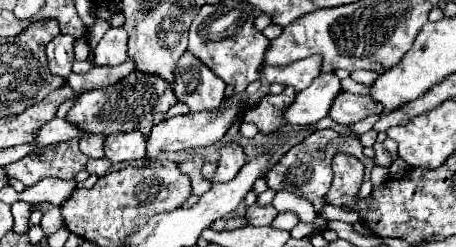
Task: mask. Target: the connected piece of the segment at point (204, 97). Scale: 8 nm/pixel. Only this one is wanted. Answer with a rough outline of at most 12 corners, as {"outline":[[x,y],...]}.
{"outline":[[190,53],[176,65],[174,93],[192,113],[218,111],[224,81]]}

